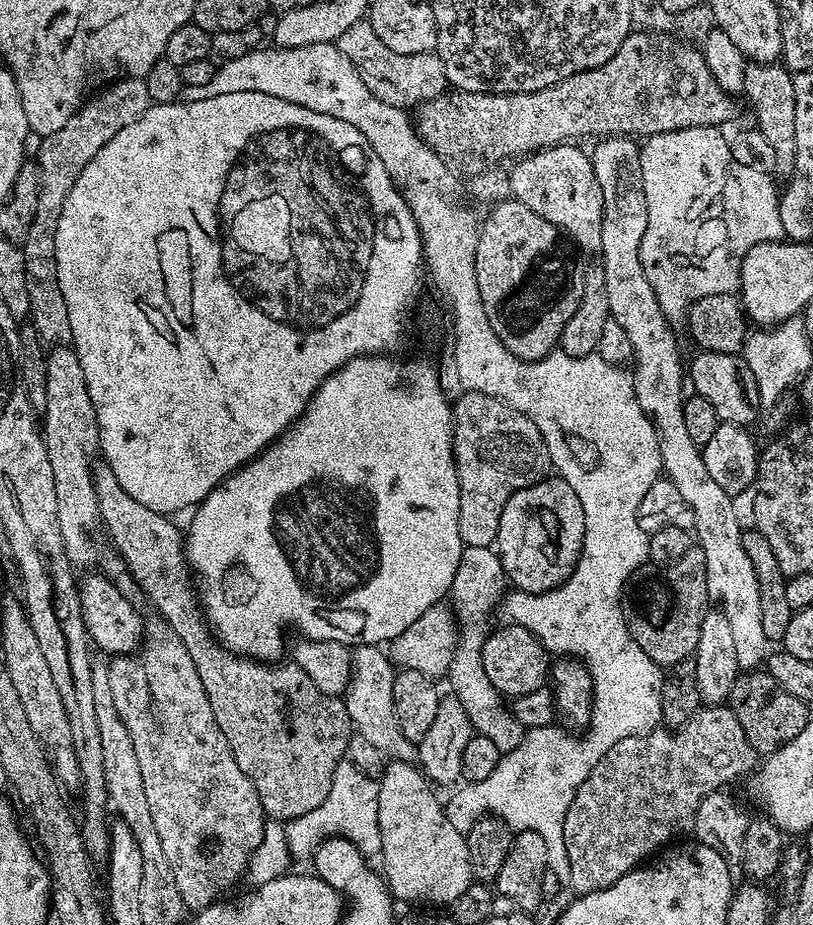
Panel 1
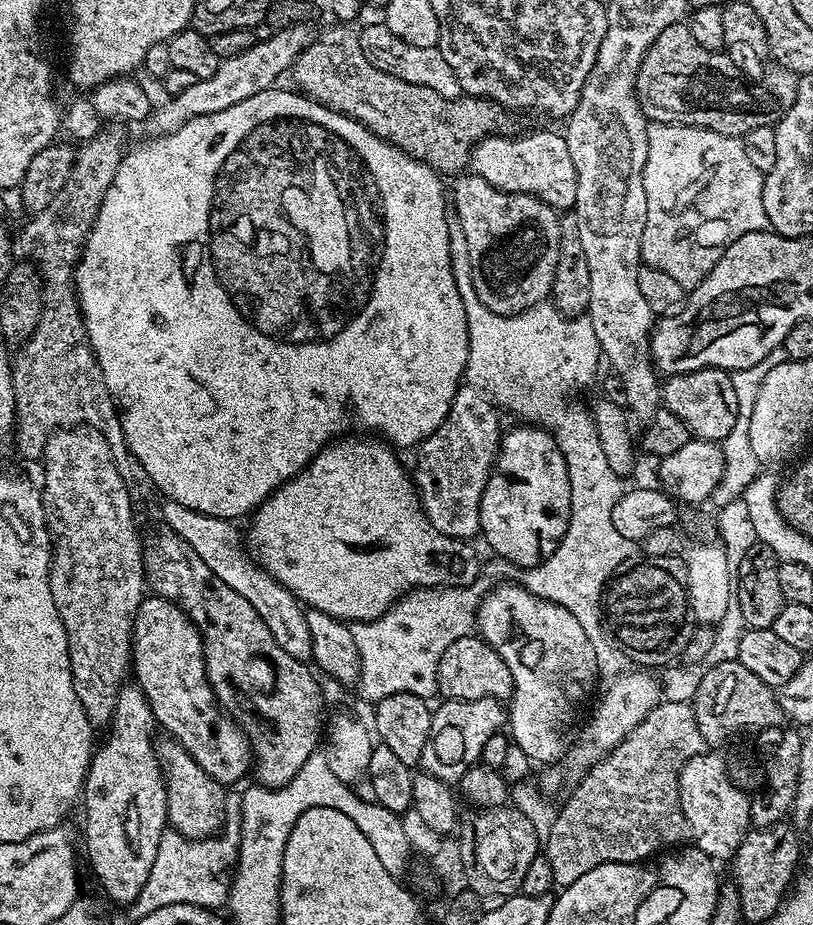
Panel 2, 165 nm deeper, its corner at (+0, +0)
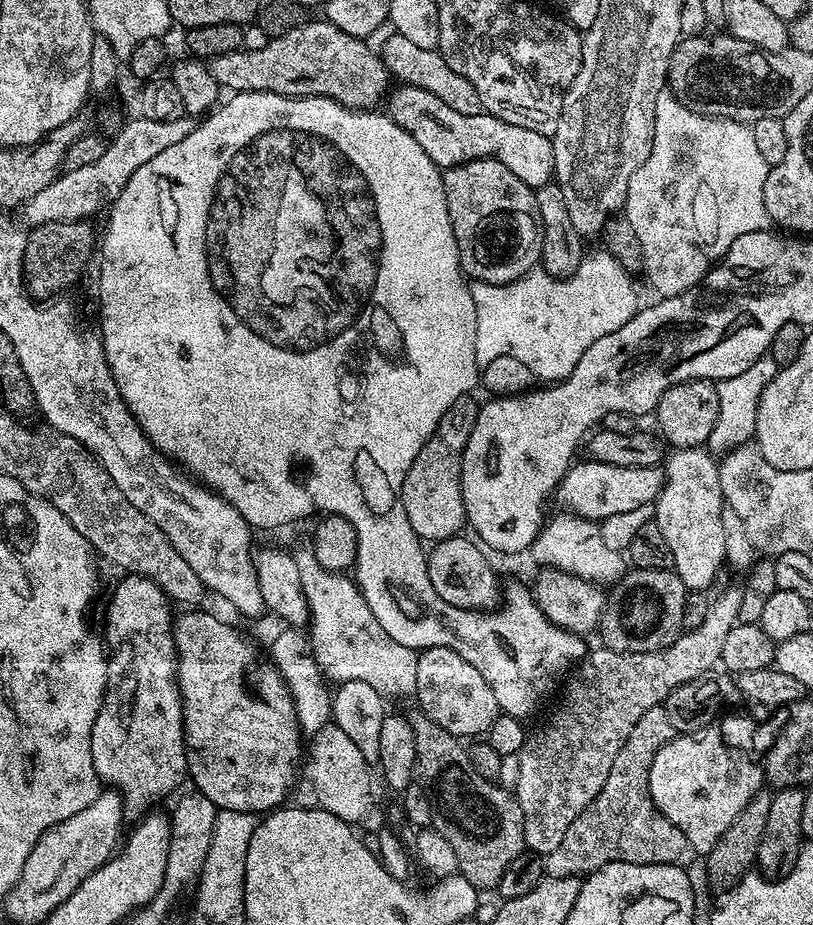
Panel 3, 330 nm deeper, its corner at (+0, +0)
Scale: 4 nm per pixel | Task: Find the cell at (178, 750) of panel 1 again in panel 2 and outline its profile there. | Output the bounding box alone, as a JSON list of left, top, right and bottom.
[158,738,226,840]

